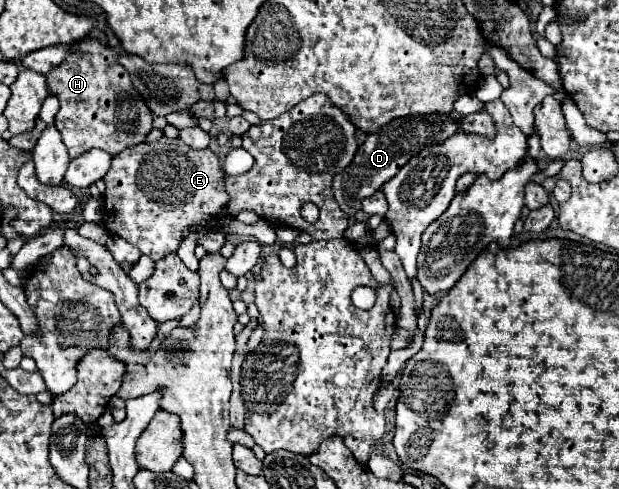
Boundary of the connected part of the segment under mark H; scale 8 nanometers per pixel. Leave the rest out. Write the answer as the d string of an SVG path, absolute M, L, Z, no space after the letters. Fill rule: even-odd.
M91 35L69 45L67 59L47 73L47 87L61 103L55 127L71 159L93 147L117 155L127 147L143 143L153 129L153 113L135 91L127 69L119 63L119 53Z

